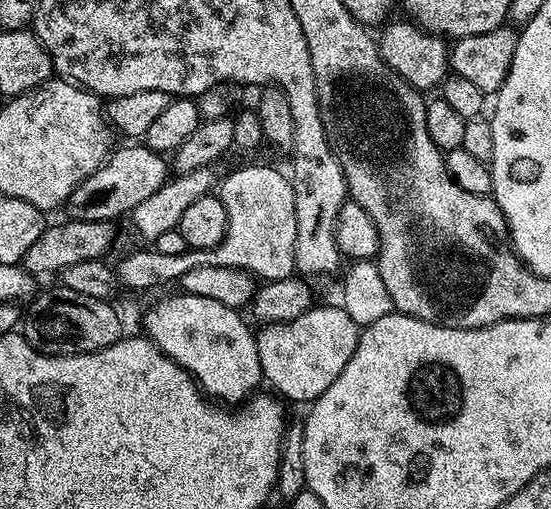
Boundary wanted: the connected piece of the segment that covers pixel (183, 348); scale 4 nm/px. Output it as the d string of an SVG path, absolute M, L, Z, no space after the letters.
M179 295L168 296L165 300L158 301L145 314L143 335L156 343L161 352L165 352L171 360L178 362L178 366L186 369L192 379L200 385L200 390L205 396L224 406L243 405L259 389L256 387L264 380L262 366L258 362L258 346L253 325L247 319L244 321L237 309L222 306L222 302L217 302L214 298Z

